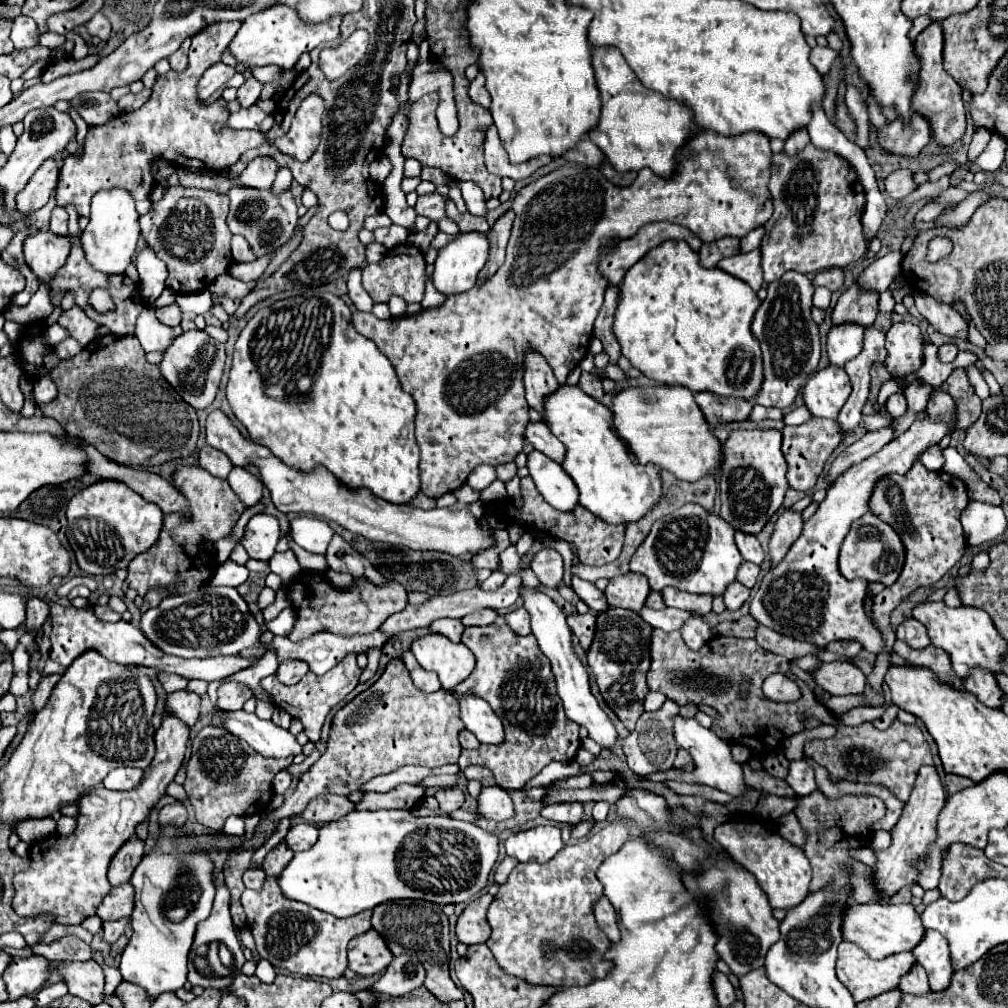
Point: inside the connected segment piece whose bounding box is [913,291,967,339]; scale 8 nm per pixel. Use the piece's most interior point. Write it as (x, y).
(944, 318)

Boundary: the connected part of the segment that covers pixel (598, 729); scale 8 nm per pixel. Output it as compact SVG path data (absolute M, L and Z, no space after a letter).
M521 585L519 595L523 599L523 607L529 611L531 615L531 631L537 637L539 649L549 657L551 667L553 667L553 675L557 681L557 693L563 701L565 713L571 721L583 725L589 731L589 737L601 747L601 749L613 749L617 743L617 729L611 723L611 719L607 717L607 713L599 707L597 699L593 697L593 693L589 691L589 675L583 667L583 663L579 661L579 657L575 655L573 647L571 647L571 629L567 627L565 621L565 613L555 605L555 601L551 597L547 597L543 591L535 589L535 587L527 587Z

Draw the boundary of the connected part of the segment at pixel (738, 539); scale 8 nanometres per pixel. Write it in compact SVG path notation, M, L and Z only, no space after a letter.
M735 531L735 543L737 543L737 547L739 547L745 561L751 561L751 563L757 563L757 565L763 561L763 549L761 549L755 535Z

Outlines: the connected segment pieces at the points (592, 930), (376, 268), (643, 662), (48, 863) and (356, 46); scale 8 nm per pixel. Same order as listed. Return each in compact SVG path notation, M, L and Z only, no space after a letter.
M621 819L605 823L597 833L579 839L571 845L565 845L551 861L539 865L539 863L519 863L507 883L499 887L499 893L495 895L491 907L489 907L489 925L493 929L487 947L493 951L497 963L515 977L527 979L531 983L543 983L543 985L561 985L561 987L573 987L573 985L587 985L591 979L605 977L613 963L607 961L603 955L611 947L611 941L603 931L599 929L595 917L593 917L593 905L603 897L603 885L595 877L597 867L603 863L607 855L613 855L619 851L619 847L627 841L629 827Z
M403 243L403 245L389 249L387 255L379 263L369 263L363 269L363 289L371 295L371 299L375 303L389 301L389 297L393 297L393 295L403 297L407 303L419 303L423 299L423 291L425 291L425 259L423 259L423 253L409 243Z
M609 607L607 611L597 613L595 637L587 651L587 665L595 675L605 703L615 711L629 731L635 729L635 723L643 713L643 699L649 691L645 675L651 663L651 633L653 627L645 623L639 613Z
M165 709L161 727L155 733L157 753L153 763L145 769L141 783L131 791L109 791L103 785L87 791L79 799L81 817L77 829L69 835L51 835L29 847L31 867L13 877L15 897L13 909L21 917L35 917L39 913L53 913L57 923L79 925L85 917L93 915L111 889L107 879L107 867L115 851L135 835L135 825L141 823L159 797L165 795L165 787L173 781L179 765L185 757L185 745L189 741L189 727Z
M357 29L345 43L337 47L327 47L319 55L319 67L329 79L337 79L351 71L365 57L369 47L369 33Z

